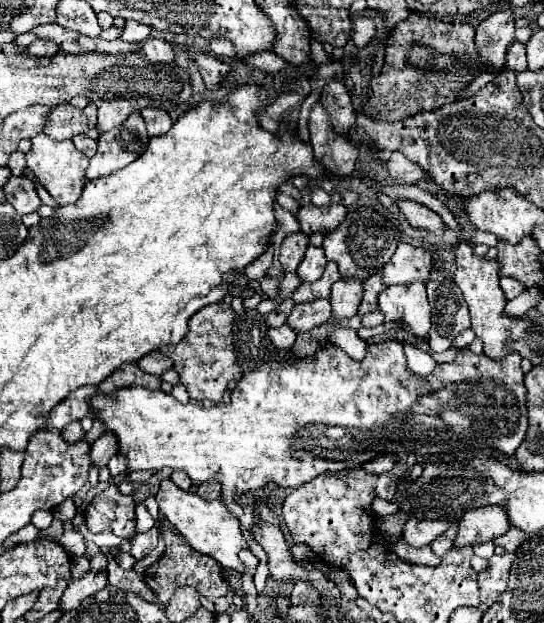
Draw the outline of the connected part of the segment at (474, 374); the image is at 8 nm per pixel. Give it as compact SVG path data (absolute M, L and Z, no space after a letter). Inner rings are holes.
M359 316L351 320L329 320L313 332L299 334L291 346L293 364L263 362L255 372L245 370L243 380L237 382L231 392L231 402L225 406L205 408L193 402L181 404L163 390L125 386L107 396L95 394L89 400L89 410L93 418L103 424L105 432L111 432L119 440L119 454L129 460L125 474L169 466L187 472L195 482L217 480L223 486L223 504L235 518L241 518L241 506L235 504L235 496L241 496L243 492L263 488L267 482L275 482L283 488L299 488L321 472L357 468L377 452L391 452L395 456L415 452L417 456L423 456L447 454L447 448L449 452L469 454L495 448L511 456L523 442L527 432L527 390L523 384L521 356L515 356L515 352L495 362L487 356L475 356L469 350L463 350L455 362L437 364L429 376L417 376L407 368L403 344L397 340L371 344L363 360L353 360L337 344L327 344L329 332L341 326L359 328ZM319 344L325 344L325 348L317 350Z

